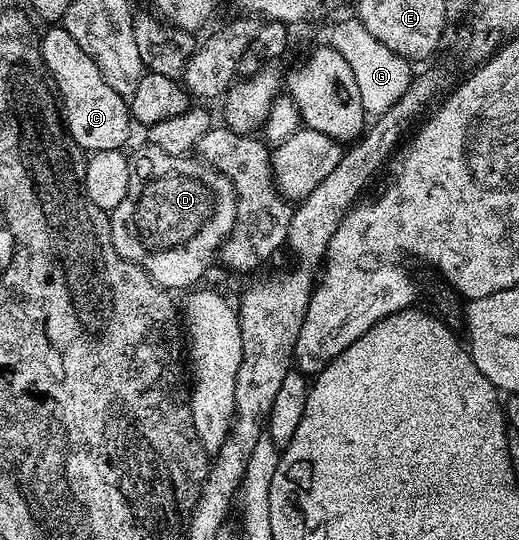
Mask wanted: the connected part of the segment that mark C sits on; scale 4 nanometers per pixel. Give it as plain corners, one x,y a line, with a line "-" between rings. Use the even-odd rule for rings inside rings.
63,26
48,27
51,28
47,32
42,32
39,48
61,104
67,134
75,142
76,148
83,150
84,147
84,152
87,153
126,148
127,138
131,135
131,127
133,128
128,100
118,95
109,81
105,81
93,57
89,57
89,53
85,53
85,49
81,49
73,37
69,37

